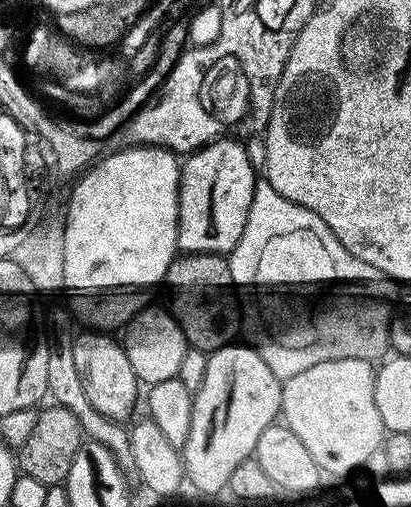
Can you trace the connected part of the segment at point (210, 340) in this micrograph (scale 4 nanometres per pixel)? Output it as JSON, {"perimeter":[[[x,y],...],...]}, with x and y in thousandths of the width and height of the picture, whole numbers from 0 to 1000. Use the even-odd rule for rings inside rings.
{"perimeter":[[[443,499],[426,505],[409,527],[399,570],[414,576],[409,607],[433,633],[433,643],[448,653],[455,682],[465,688],[491,688],[504,700],[523,688],[562,679],[589,641],[589,625],[579,619],[579,586],[574,564],[564,550],[557,513],[526,499]]]}

